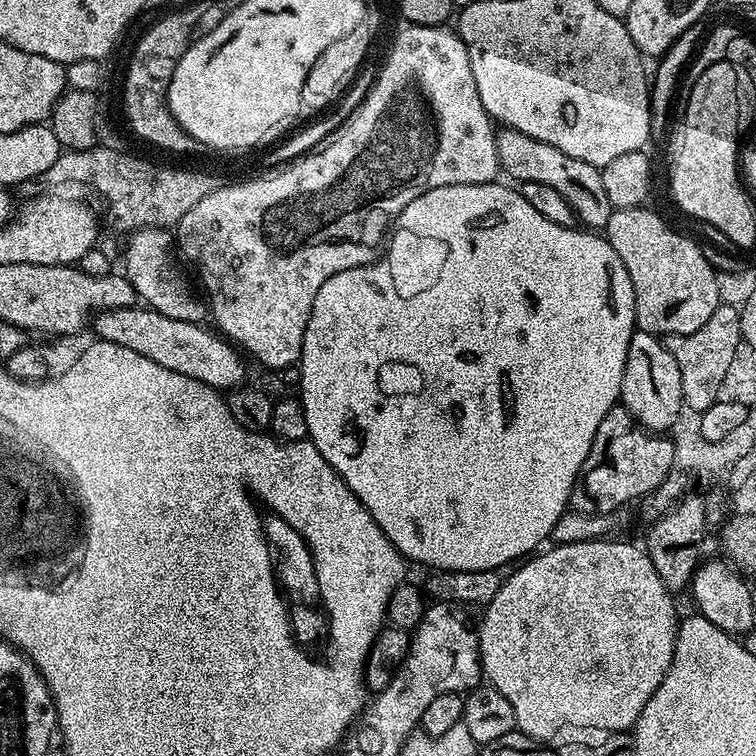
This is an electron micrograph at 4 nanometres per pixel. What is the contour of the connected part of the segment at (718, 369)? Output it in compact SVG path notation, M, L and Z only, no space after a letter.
M721 302L714 314L710 314L710 319L701 328L694 330L694 334L670 334L663 337L663 341L666 350L674 354L674 362L678 362L678 374L682 374L683 405L699 414L704 413L721 399L722 382L729 373L730 362L742 341L740 308Z

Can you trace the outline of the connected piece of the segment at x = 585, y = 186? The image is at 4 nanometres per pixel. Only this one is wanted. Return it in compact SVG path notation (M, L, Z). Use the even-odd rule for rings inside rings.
M501 127L496 134L498 158L503 175L513 176L516 182L543 182L558 190L566 202L576 211L577 221L588 230L607 229L608 219L614 211L610 198L606 198L606 189L602 187L600 169L590 166L590 162L581 162L578 158L570 158L570 154L562 154L554 146L546 142L538 142L526 134L513 128Z

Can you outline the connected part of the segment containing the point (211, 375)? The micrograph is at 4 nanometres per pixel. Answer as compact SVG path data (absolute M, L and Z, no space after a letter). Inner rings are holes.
M137 306L99 313L95 317L94 328L95 324L95 335L99 339L114 342L114 346L126 346L126 350L134 350L134 354L142 354L142 358L150 358L150 362L158 362L158 366L166 366L166 370L174 370L174 374L186 374L186 378L194 378L217 390L231 390L245 383L241 353L223 335L217 334L211 327L204 328L203 323L178 322L174 318L166 318L166 314L158 314L147 306Z

